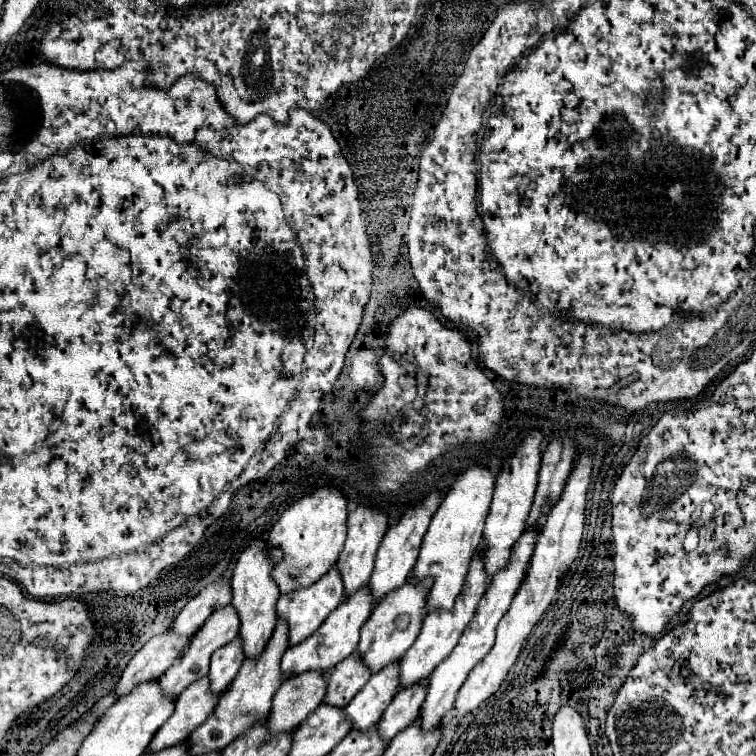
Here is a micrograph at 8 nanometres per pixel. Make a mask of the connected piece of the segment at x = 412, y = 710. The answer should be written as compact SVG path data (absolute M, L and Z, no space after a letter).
M417 684L419 688L409 688L409 692L401 692L383 712L377 722L377 732L383 742L391 742L399 732L403 732L409 724L417 720L417 708L421 708L421 700L425 700L425 684Z

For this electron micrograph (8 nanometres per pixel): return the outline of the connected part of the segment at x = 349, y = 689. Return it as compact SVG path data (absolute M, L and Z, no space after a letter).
M353 652L353 656L337 664L337 668L333 668L333 672L329 674L327 694L325 694L323 704L345 708L345 704L349 704L349 700L361 690L361 686L369 678L371 678L369 672L361 668L361 660L357 660L357 652Z

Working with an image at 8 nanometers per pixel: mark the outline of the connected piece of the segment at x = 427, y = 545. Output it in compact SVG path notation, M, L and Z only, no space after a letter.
M485 466L467 468L457 478L457 482L451 486L449 494L445 496L439 510L431 518L429 530L419 550L419 558L411 570L411 574L419 582L425 578L433 578L433 586L427 592L425 614L433 610L451 610L453 608L453 602L465 584L471 560L481 544L481 532L483 532L485 516L489 512L493 486L495 486L495 478Z

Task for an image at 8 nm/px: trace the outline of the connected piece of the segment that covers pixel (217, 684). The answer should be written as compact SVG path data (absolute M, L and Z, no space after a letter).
M237 638L211 656L211 668L209 668L209 686L213 694L225 692L225 688L233 682L235 674L239 672L245 656L241 656L241 648L237 648Z

